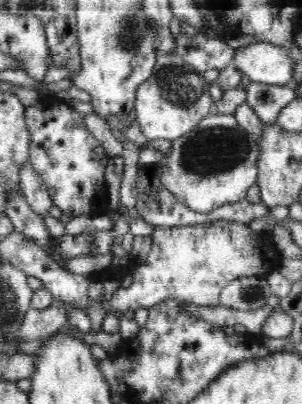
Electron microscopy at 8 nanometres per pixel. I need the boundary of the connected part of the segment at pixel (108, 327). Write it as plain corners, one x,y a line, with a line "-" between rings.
217,220
217,222
213,222
211,224
191,224
185,226
173,226
173,227
154,227
154,231
152,233
152,244
151,251
148,254
148,257
144,263
134,264
132,263
129,268
127,275
125,278
129,278
132,280
131,285
128,288
120,287
117,289
112,295
110,304
106,305
107,314
104,317
104,321
102,323
102,330
108,332
109,334
115,334
116,331
119,331
119,316
123,316
124,311
126,310
137,310
141,308
145,308
149,310
151,307
156,306
157,304
161,304
161,302
165,302
165,300
179,300
180,303
185,304
193,304
199,307
217,307
220,306
220,294
221,291
226,287
228,282
231,282
235,279
240,279
245,276
259,276
261,277
261,268
263,268
263,262
265,262
265,258
263,258
263,254
261,254
261,248
257,246
257,242
253,240
255,238
255,231
252,230
249,226
249,223
241,224
238,222
225,222
224,220

